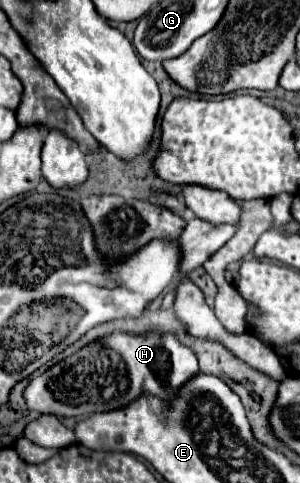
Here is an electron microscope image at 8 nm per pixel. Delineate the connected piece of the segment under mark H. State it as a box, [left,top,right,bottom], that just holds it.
[22,330,198,418]

